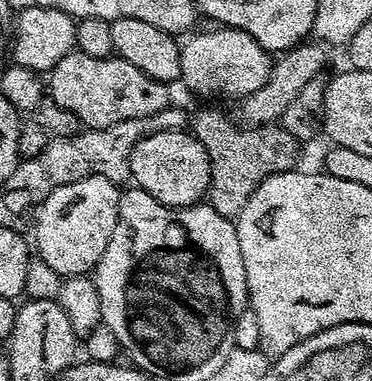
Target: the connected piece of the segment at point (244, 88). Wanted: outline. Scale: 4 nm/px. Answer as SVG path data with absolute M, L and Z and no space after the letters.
M215 27L213 31L192 34L181 45L180 73L182 86L199 95L231 95L240 98L267 81L272 69L272 58L268 50L255 43L241 29Z

